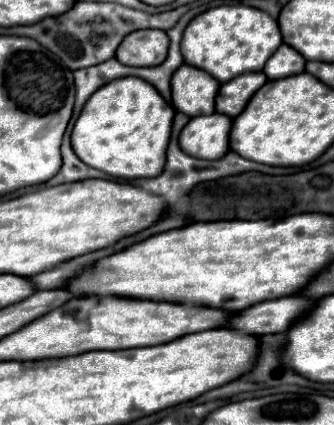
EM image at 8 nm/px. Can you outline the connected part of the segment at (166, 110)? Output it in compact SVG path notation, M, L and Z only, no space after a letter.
M134 76L112 80L84 104L72 130L72 148L84 164L112 178L154 178L166 164L172 118L174 108L146 80Z

